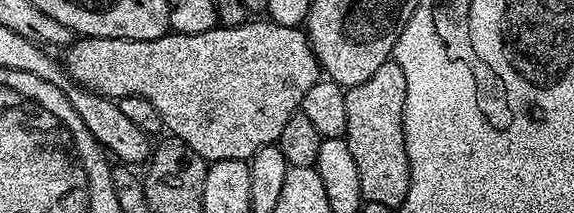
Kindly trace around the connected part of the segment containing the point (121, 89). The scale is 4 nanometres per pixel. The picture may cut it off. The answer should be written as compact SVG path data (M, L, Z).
M246 21L236 27L217 25L205 33L197 33L196 35L168 33L156 39L93 39L79 37L72 42L70 47L66 48L67 63L65 62L65 70L74 83L84 87L86 91L93 91L96 95L103 95L107 99L118 101L121 97L129 97L130 95L145 97L145 101L150 101L157 108L157 113L161 113L164 128L174 138L185 141L185 145L189 145L189 149L193 149L193 153L197 153L202 159L206 159L211 163L225 161L226 159L250 160L251 156L256 155L261 148L278 144L281 129L285 129L289 117L302 108L305 93L309 93L309 89L313 89L313 85L321 78L321 68L311 48L311 42L307 40L306 30L300 29L298 26L286 27L272 21L264 22Z

